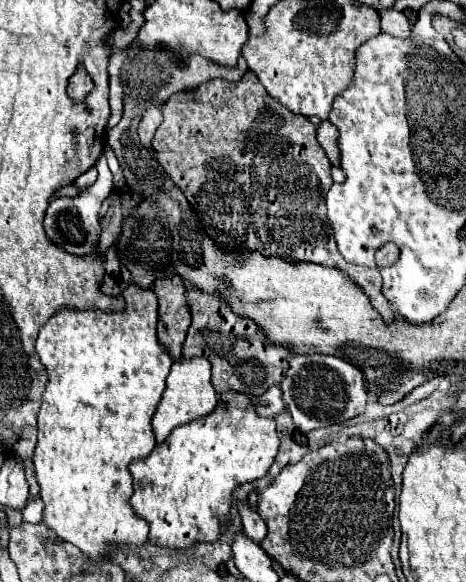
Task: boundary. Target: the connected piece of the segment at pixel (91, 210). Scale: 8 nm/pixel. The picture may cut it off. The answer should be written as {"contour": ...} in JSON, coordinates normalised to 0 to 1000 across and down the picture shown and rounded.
{"contour":[[[223,268],[210,271],[206,292],[210,292],[210,309],[193,323],[176,326],[159,340],[120,340],[120,344],[112,344],[107,354],[103,354],[103,361],[99,361],[99,371],[94,371],[99,405],[116,419],[124,419],[133,430],[167,436],[167,440],[202,436],[206,419],[210,419],[210,405],[215,405],[210,361],[215,361],[219,344],[236,333],[236,323],[240,323],[240,296],[232,292],[232,282],[227,282]]]}

